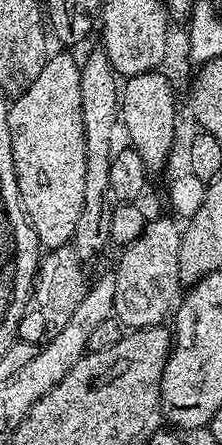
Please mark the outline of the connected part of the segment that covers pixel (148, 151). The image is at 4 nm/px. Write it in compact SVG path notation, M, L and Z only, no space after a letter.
M162 72L140 74L120 87L120 121L129 137L128 145L143 156L150 172L161 170L169 162L173 141L177 138L177 94L173 82Z

